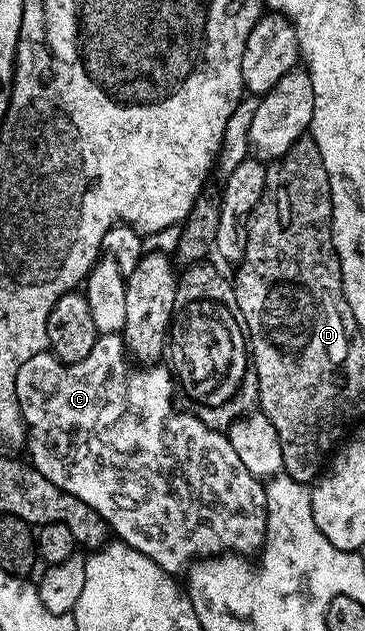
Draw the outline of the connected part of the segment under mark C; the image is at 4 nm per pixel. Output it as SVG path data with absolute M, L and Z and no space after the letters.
M117 333L99 334L89 356L79 363L63 363L53 353L44 352L21 364L21 372L17 372L17 404L25 427L25 450L31 453L30 465L39 470L41 476L45 476L45 480L57 484L57 488L77 496L77 500L92 506L107 521L118 541L131 545L137 552L144 553L170 575L178 575L186 571L192 562L208 556L228 552L244 556L251 556L251 553L254 555L262 547L263 539L267 537L267 491L264 483L251 475L249 469L241 464L240 457L233 452L233 445L228 442L226 433L209 429L190 412L175 410L174 404L171 403L173 379L166 365L152 365L144 369L147 370L144 374L131 378L130 372L127 371L127 362L129 363L129 355L127 347L123 345L123 335Z

